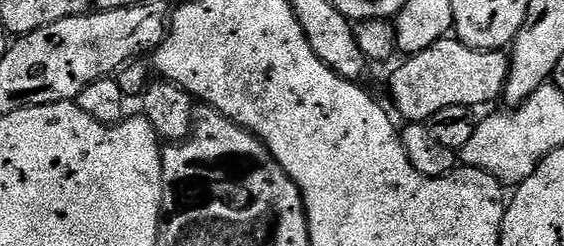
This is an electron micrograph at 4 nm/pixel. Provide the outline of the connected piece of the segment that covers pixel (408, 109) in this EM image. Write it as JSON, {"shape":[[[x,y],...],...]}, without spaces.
{"shape":[[[457,38],[441,39],[404,60],[407,61],[391,76],[391,100],[407,122],[426,122],[445,106],[475,108],[486,100],[498,101],[507,85],[506,51],[470,48]]]}

